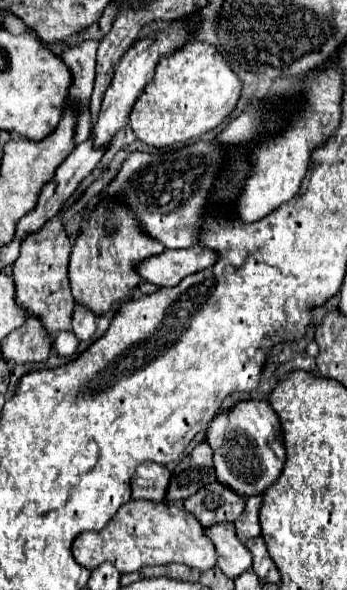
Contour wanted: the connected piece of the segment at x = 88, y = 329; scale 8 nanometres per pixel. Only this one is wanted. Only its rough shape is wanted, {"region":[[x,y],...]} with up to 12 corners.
{"region":[[76,305],[72,331],[78,341],[90,341],[96,315]]}

